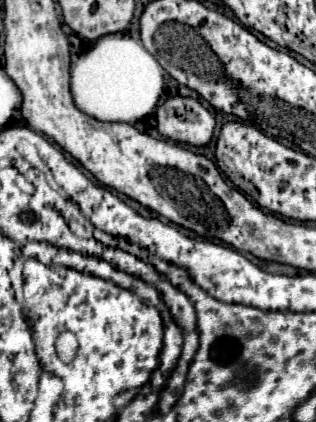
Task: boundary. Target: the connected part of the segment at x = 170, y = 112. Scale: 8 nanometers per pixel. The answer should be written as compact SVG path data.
M184 96L162 102L156 110L156 122L164 138L188 146L206 146L216 126L214 116L198 100Z

